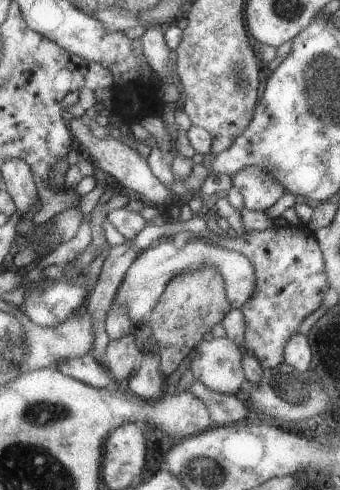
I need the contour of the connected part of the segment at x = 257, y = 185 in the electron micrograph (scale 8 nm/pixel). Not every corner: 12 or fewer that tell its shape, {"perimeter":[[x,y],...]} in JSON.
{"perimeter":[[247,166],[231,179],[243,208],[265,210],[286,192],[267,170]]}

